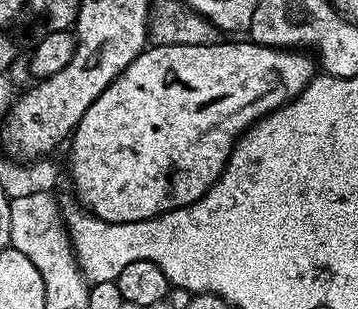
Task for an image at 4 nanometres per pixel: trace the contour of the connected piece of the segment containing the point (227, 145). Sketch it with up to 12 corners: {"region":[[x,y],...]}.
{"region":[[148,45],[70,139],[106,222],[193,204],[316,74],[299,48]]}

